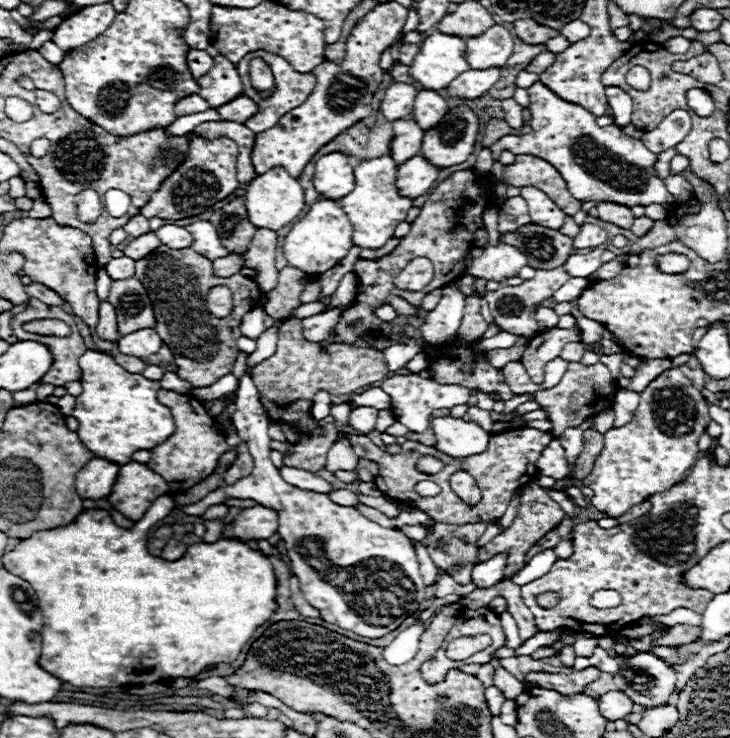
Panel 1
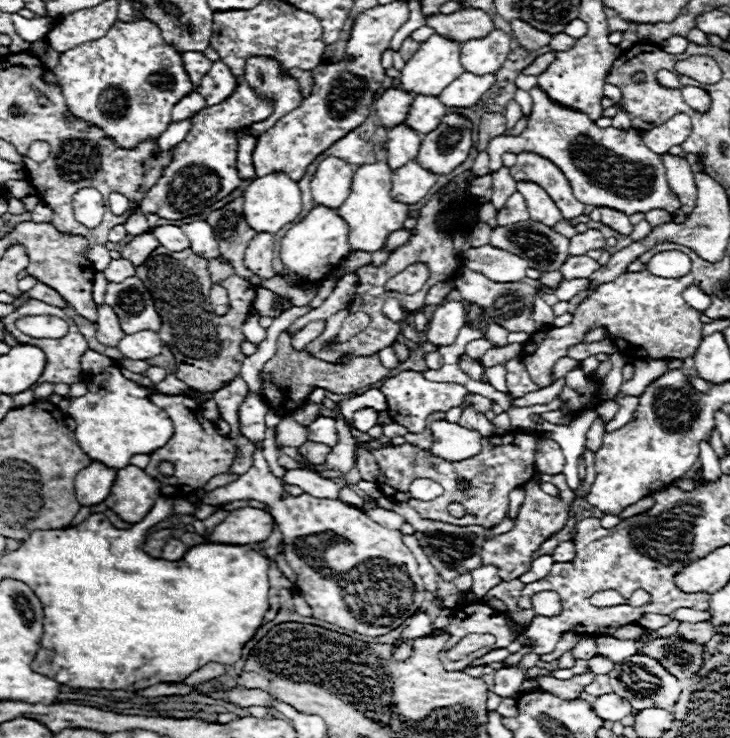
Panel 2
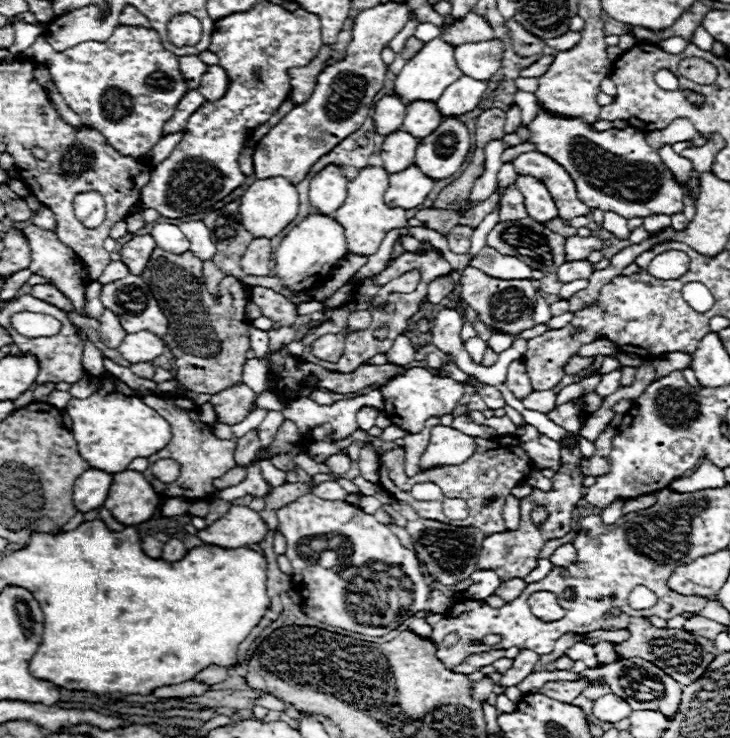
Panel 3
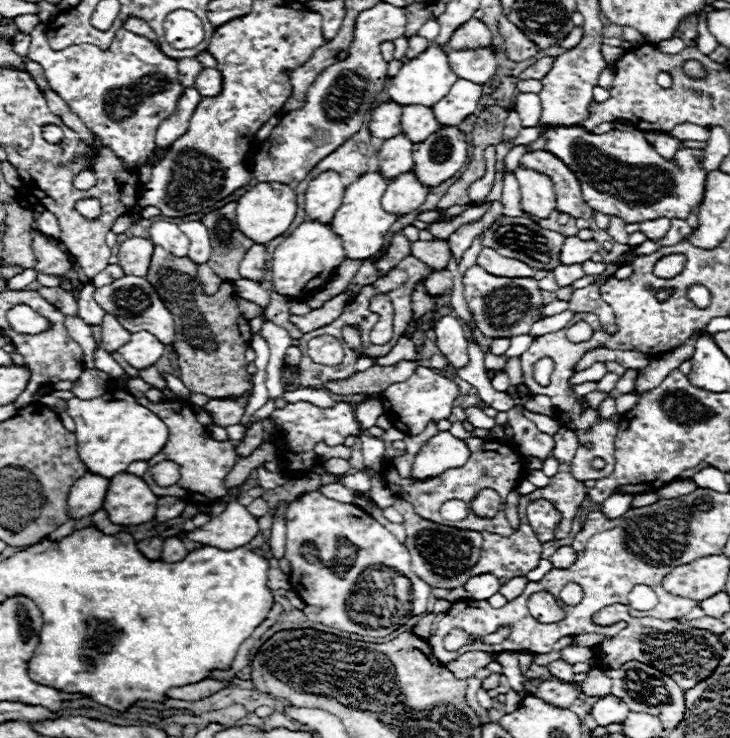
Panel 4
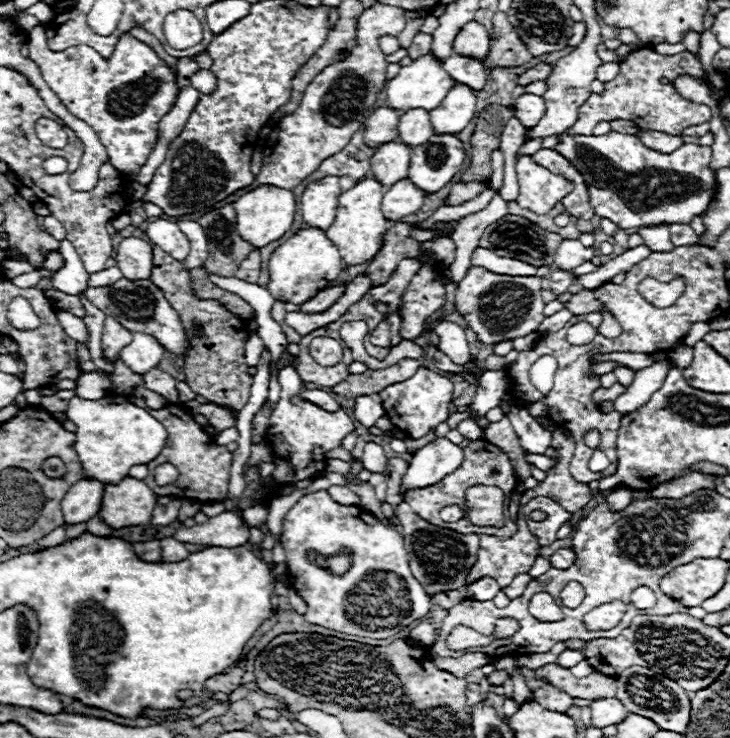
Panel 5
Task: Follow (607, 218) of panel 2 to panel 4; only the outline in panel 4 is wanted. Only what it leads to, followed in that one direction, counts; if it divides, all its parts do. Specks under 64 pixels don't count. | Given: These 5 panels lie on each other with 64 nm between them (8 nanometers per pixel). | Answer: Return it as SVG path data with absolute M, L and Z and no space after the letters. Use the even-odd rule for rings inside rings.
M612 216L612 218L610 218L610 226L608 226L608 230L606 230L606 232L608 232L616 242L626 244L626 242L628 242L628 232L624 230L624 226L626 226L626 224L624 224L620 218Z

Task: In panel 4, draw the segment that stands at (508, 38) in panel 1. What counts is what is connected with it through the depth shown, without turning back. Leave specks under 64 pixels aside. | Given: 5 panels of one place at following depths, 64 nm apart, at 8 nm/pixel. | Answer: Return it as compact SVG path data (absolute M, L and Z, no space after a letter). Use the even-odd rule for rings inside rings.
M492 46L472 48L472 50L452 50L448 54L452 70L464 80L472 80L476 84L486 84L496 72L496 52Z

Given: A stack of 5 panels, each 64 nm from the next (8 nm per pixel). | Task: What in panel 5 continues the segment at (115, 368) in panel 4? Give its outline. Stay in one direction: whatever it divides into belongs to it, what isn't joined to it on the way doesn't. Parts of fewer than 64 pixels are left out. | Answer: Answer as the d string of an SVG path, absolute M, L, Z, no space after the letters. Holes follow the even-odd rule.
M84 294L80 296L80 302L86 310L86 316L84 316L84 322L90 330L90 356L92 356L92 362L101 370L111 374L114 371L114 363L108 363L103 360L103 349L101 346L102 336L102 324L104 324L104 318L106 314L102 310L98 310Z

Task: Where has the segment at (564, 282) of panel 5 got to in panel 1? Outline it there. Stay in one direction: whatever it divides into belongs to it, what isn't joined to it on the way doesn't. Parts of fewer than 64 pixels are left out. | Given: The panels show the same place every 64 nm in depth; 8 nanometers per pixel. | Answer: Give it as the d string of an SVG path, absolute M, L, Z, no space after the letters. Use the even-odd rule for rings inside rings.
M604 242L604 244L600 244L600 246L596 246L596 248L592 248L588 254L572 254L568 260L566 260L566 270L568 270L568 274L572 274L572 276L580 276L580 278L586 278L586 276L590 276L590 274L594 274L598 268L600 268L600 264L602 264L602 260L600 260L600 256L604 254L608 250L608 244Z

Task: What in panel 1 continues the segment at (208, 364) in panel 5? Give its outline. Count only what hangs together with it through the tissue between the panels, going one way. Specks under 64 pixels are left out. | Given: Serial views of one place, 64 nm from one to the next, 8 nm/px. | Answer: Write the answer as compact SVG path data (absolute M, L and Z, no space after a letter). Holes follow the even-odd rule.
M160 246L152 250L146 258L136 262L136 278L148 290L148 298L152 300L152 310L156 318L156 332L162 342L172 350L176 360L176 374L192 386L210 386L220 380L224 374L232 372L232 366L238 356L236 340L240 334L240 322L246 312L250 312L260 300L260 286L242 274L232 274L228 278L220 278L212 270L212 262L192 248L188 250L172 250L168 246ZM224 284L232 290L234 310L226 318L214 318L206 310L206 292L208 288ZM210 320L240 320L240 322L210 322Z

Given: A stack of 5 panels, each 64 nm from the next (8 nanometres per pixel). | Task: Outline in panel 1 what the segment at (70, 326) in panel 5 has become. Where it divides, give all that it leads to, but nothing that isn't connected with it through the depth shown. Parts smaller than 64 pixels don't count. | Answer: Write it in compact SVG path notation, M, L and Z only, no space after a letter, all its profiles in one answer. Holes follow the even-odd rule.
M88 350L80 358L80 368L84 374L84 378L80 378L82 394L76 396L72 416L80 422L76 434L80 434L80 440L94 456L122 466L124 462L130 462L136 450L150 450L174 434L176 426L172 412L156 398L160 390L158 380L130 374L118 366L112 356L96 350Z

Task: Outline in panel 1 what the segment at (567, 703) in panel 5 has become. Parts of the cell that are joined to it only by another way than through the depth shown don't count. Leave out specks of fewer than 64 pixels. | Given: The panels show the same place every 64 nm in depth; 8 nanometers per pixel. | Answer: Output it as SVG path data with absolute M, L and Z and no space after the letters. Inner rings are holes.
M588 666L584 670L576 670L572 674L550 674L550 672L528 672L526 684L528 686L544 686L548 690L560 690L562 694L576 694L584 690L586 684L594 682L600 676L596 666Z

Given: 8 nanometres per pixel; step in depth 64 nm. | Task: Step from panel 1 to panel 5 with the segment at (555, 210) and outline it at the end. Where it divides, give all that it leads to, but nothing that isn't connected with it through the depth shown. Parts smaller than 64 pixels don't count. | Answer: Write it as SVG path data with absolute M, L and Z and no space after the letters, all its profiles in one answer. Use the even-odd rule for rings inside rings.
M522 156L518 160L516 176L520 184L520 196L516 202L540 216L548 214L562 200L562 196L572 190L570 182L542 170L542 166L536 166L530 156Z

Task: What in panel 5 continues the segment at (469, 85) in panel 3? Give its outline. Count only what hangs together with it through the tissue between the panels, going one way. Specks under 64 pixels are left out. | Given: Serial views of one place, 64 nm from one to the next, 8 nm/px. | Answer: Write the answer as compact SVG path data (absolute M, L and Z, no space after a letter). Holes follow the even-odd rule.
M454 84L454 88L448 92L448 96L444 98L444 102L440 102L440 106L436 110L430 110L430 120L434 126L436 134L458 134L474 116L476 112L476 92L466 86L466 84Z

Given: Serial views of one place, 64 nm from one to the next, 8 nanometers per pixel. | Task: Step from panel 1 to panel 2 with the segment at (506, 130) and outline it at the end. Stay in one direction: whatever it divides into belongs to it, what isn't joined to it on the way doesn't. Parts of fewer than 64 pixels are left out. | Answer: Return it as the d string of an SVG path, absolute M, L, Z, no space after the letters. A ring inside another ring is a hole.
M484 114L478 124L478 152L486 150L488 142L500 134L506 134L506 118L502 114Z

